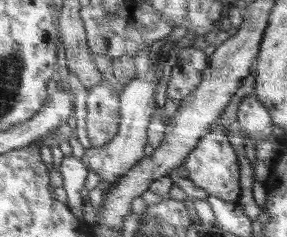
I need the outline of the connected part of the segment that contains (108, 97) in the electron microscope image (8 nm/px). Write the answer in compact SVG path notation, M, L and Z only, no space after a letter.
M104 79L87 97L87 134L92 145L102 148L110 144L118 132L120 96L118 90Z

